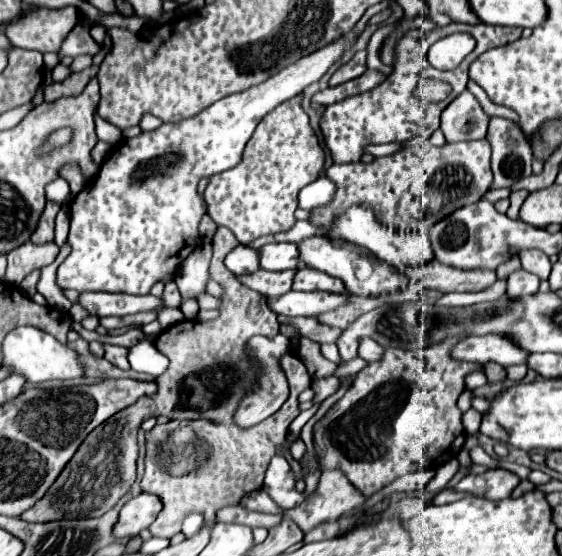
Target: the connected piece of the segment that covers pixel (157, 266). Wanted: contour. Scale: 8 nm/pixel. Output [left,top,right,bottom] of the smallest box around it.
[56,35,352,295]

